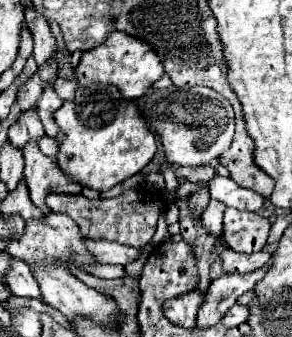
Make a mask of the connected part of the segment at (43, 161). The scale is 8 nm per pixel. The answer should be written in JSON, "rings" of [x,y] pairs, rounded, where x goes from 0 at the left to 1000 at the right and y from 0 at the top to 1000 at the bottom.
{"rings":[[[103,421],[96,433],[82,433],[75,457],[89,475],[82,534],[96,546],[103,588],[158,635],[171,623],[164,623],[151,593],[171,570],[205,570],[205,576],[274,576],[281,570],[281,552],[267,540],[226,540],[219,534],[233,522],[192,493],[192,481],[178,469],[164,469],[137,451],[123,421]]]}

